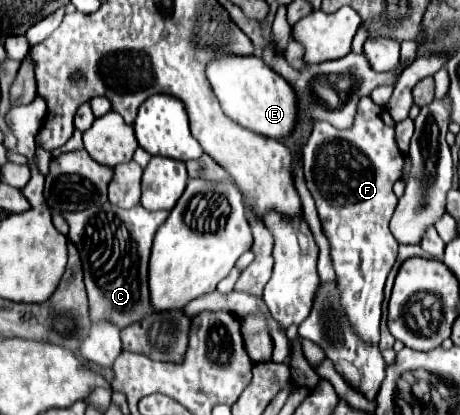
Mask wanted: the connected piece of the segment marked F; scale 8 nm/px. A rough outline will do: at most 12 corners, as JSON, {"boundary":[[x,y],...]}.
{"boundary":[[361,98],[303,148],[351,328],[379,344],[405,158]]}

